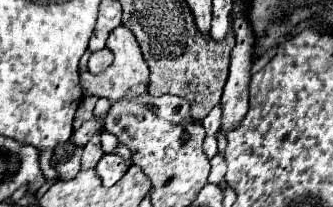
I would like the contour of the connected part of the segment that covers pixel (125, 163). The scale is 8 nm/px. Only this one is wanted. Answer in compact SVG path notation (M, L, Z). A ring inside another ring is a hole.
M105 154L99 160L99 164L95 166L95 170L97 170L103 186L109 188L123 178L123 174L129 170L129 166L131 166L131 160L125 160L125 158L115 156L115 154Z

